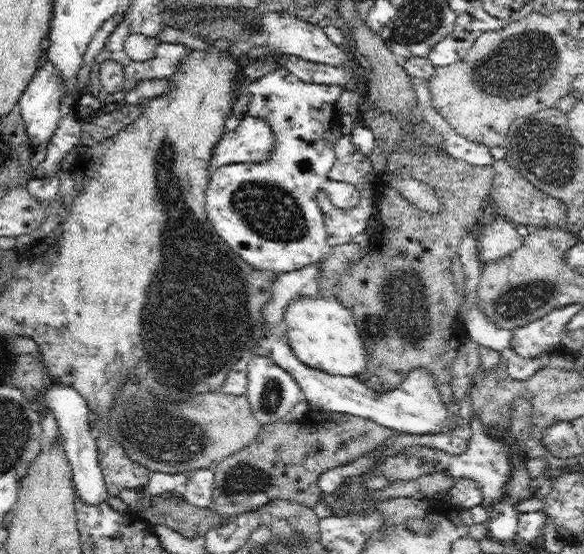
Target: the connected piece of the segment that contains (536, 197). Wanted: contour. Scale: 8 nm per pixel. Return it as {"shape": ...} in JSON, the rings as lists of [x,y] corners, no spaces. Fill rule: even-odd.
{"shape":[[[507,159],[495,160],[492,166],[495,177],[488,202],[493,204],[493,207],[497,207],[497,212],[507,221],[516,225],[526,225],[530,228],[554,226],[559,229],[566,229],[568,222],[567,206],[561,200],[555,199],[544,191],[537,189],[524,175],[513,169]]]}

